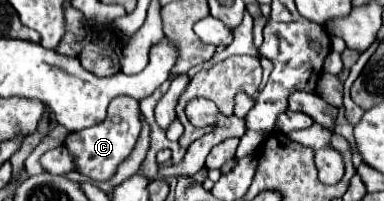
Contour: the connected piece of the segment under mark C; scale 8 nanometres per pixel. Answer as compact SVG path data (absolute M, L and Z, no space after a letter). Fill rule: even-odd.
M120 96L110 102L108 116L104 118L102 124L68 134L64 146L68 148L68 152L72 156L76 172L88 176L94 182L108 182L116 174L118 166L132 154L132 150L138 142L140 130L142 130L142 122L140 122L138 100L134 100L130 96Z

